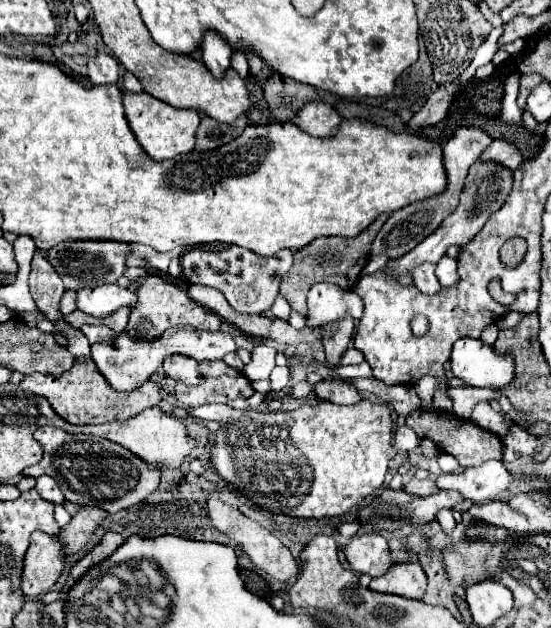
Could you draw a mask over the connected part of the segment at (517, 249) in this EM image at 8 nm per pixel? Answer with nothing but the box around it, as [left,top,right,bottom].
[501,237,525,265]

